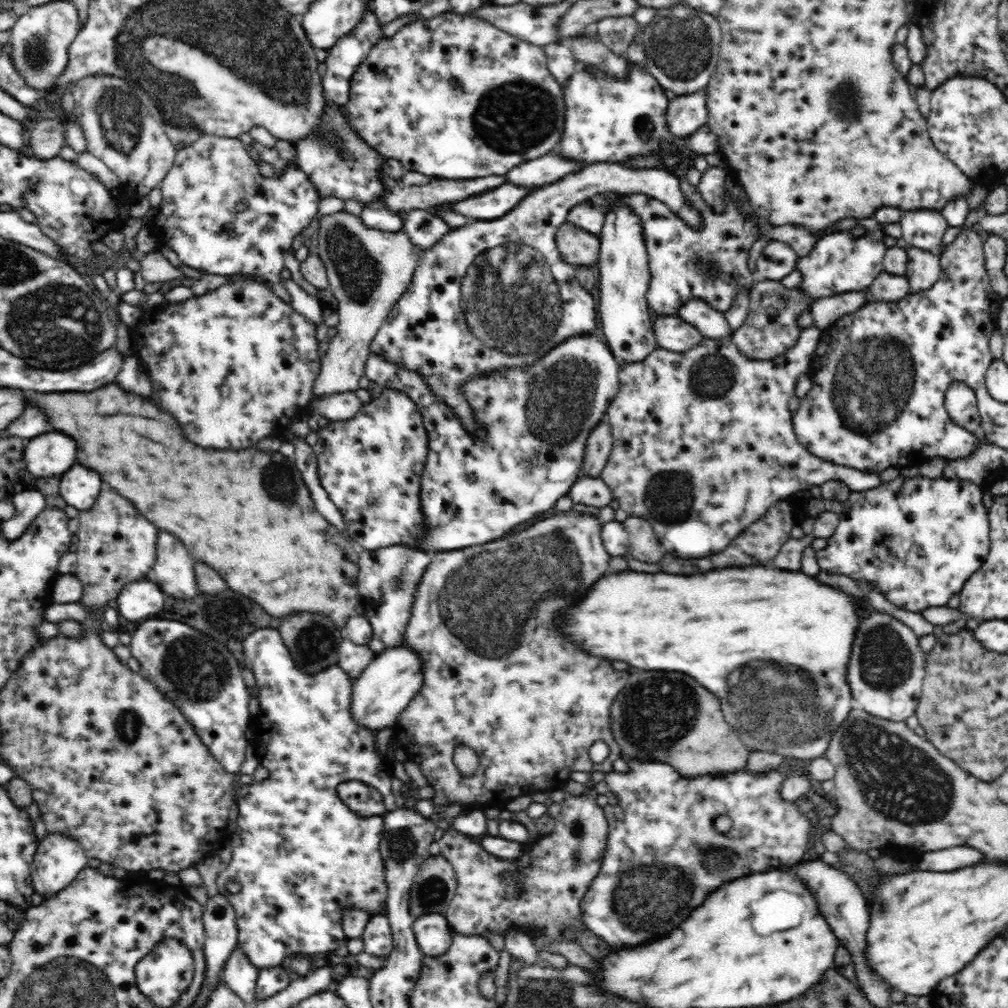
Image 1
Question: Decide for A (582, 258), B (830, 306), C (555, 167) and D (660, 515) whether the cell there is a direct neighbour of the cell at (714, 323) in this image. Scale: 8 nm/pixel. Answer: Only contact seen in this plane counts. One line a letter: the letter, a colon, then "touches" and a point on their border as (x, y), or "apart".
A: apart
B: apart
C: apart
D: touches (717, 337)

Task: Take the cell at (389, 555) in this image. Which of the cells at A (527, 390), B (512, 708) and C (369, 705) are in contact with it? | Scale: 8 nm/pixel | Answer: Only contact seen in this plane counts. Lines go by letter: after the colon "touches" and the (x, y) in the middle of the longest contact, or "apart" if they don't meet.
A: touches (424, 551)
B: touches (413, 597)
C: touches (389, 647)

